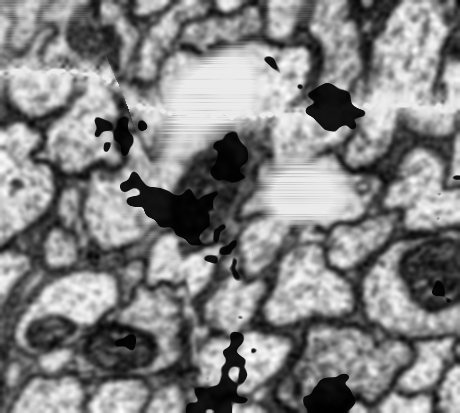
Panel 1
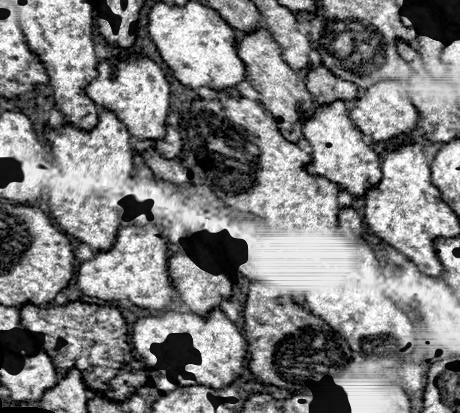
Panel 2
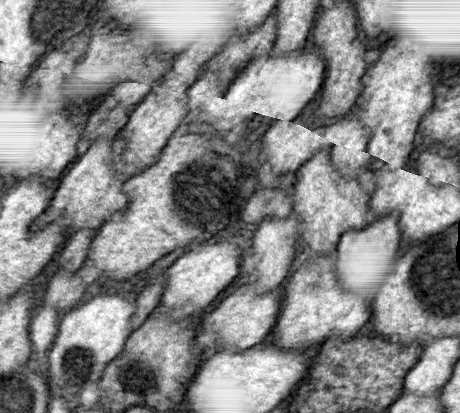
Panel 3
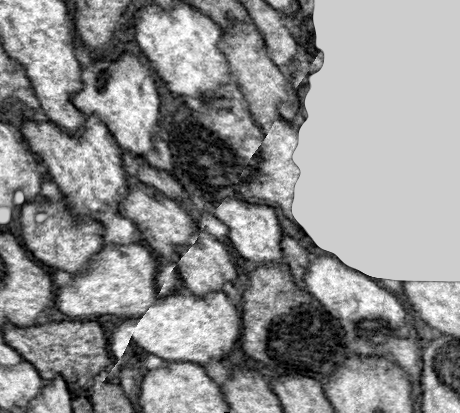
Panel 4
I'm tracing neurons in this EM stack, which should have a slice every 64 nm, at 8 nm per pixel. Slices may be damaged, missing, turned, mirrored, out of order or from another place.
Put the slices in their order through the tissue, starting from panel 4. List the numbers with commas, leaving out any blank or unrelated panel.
4, 2, 1, 3

